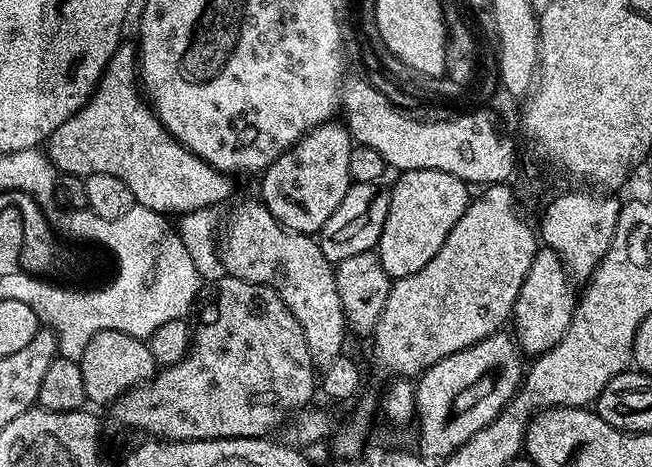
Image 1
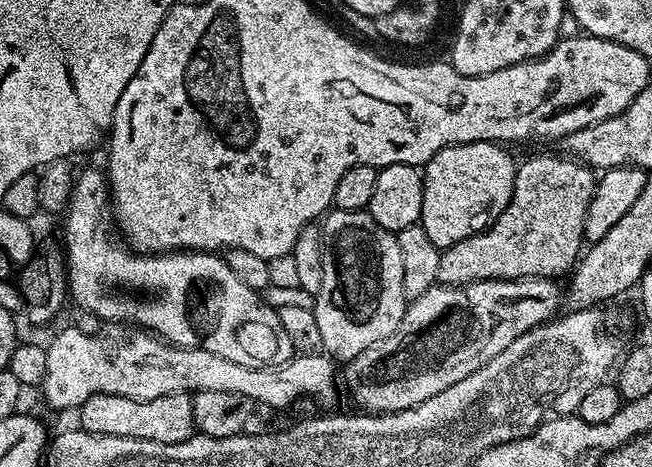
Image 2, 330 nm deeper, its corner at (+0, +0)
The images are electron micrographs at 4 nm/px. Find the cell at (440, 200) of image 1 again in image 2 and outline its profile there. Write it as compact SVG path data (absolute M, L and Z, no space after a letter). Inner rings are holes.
M491 140L455 144L438 150L438 154L423 165L424 189L419 224L426 230L434 246L441 250L454 246L484 231L500 217L502 210L506 210L518 167L517 161L512 161L507 150L503 143Z

